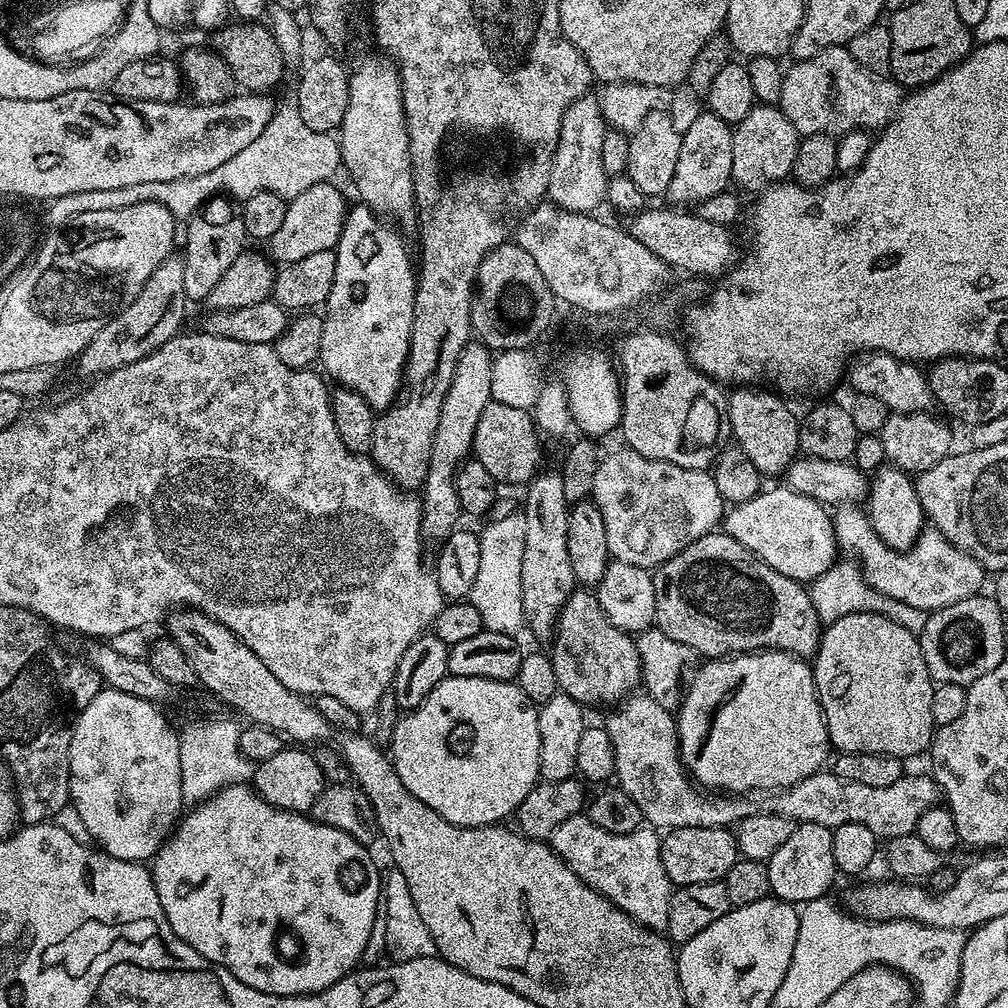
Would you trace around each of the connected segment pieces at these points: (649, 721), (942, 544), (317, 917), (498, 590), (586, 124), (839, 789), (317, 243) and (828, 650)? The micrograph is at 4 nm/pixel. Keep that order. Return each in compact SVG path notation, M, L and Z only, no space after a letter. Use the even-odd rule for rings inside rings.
M633 694L611 709L606 721L614 746L615 783L634 798L645 821L657 830L698 826L728 828L757 812L757 805L740 794L709 794L690 779L680 761L680 741L676 739L676 718L647 694Z
M840 506L835 509L832 522L836 531L836 546L841 553L849 552L860 559L859 571L874 591L890 599L917 607L926 613L935 612L962 598L970 598L981 591L986 569L970 554L955 548L934 527L925 527L920 537L904 552L894 550L874 534L868 513L860 506Z
M247 783L228 784L212 796L197 803L192 813L185 815L175 825L174 831L164 841L156 855L150 861L152 881L158 890L158 902L162 902L162 910L178 938L186 942L202 958L230 970L238 982L246 982L254 990L262 990L275 996L311 996L313 992L321 992L334 982L347 976L361 963L366 942L370 938L370 930L378 918L378 909L382 904L382 872L376 869L372 856L365 845L360 844L350 834L342 830L334 830L334 826L326 826L312 819L311 815L302 812L291 812L275 808L256 792L255 787Z
M515 514L501 520L492 520L485 532L479 533L482 554L478 558L478 575L474 577L474 590L470 603L482 614L482 622L489 632L501 632L507 636L516 636L519 628L525 627L522 610L522 550L526 550L526 518Z
M585 94L580 96L566 110L550 166L550 178L548 179L548 191L546 193L547 199L557 208L564 208L567 212L592 214L597 211L595 208L599 204L605 203L610 179L602 170L602 138L605 131L604 115L600 109L600 101L595 95Z
M832 770L815 772L810 778L802 778L802 782L789 788L773 791L769 796L772 797L766 804L767 811L790 818L796 824L817 824L834 829L846 822L862 822L862 826L874 830L874 834L878 838L913 835L918 826L918 818L922 818L922 814L926 814L926 810L937 807L942 800L940 788L928 774L924 774L924 776L905 774L902 778L898 778L898 782L893 782L890 786L862 786L859 782L846 782L842 778L838 778L835 771Z
M331 181L316 183L289 201L281 229L268 241L269 255L274 260L276 258L280 264L289 264L306 258L307 255L318 254L321 250L335 249L344 229L348 206L334 185Z
M854 613L838 618L833 624L827 625L820 634L820 648L814 657L812 673L816 679L816 692L820 695L820 709L824 711L824 721L828 727L829 745L837 753L861 752L862 754L890 754L901 758L916 756L919 752L927 753L934 735L934 723L931 718L931 703L934 697L934 681L926 666L926 658L922 654L919 635L905 626L900 626L882 613Z

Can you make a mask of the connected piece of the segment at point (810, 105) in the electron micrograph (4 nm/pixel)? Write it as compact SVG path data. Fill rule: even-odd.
M837 46L822 48L814 58L787 65L778 107L801 137L822 134L839 138L855 128L879 130L887 126L901 107L900 92L895 79L858 66L847 47Z

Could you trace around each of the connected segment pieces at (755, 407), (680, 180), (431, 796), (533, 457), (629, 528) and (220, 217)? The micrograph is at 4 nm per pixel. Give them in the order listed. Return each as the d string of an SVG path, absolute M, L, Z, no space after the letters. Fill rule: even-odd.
M738 386L729 393L726 419L730 436L735 447L760 471L761 477L783 477L800 452L800 420L782 399L758 389Z
M704 110L701 111L701 116L696 116L688 124L688 129L685 127L682 132L682 150L678 150L678 166L674 166L674 178L670 178L670 186L668 187L666 196L667 199L672 199L671 203L676 206L695 206L703 200L714 198L714 194L725 191L729 187L732 179L732 159L734 158L734 146L732 145L732 130L733 125L727 124L722 118L718 118L714 113Z
M445 676L434 690L424 699L419 706L405 711L397 719L393 726L390 739L392 739L392 752L390 748L390 759L398 778L402 778L402 786L418 798L418 802L426 802L430 810L442 814L446 822L457 824L460 828L480 828L483 824L498 824L508 819L515 813L517 806L530 794L540 780L540 743L538 742L538 708L533 704L532 699L510 680L491 680L490 678L466 678L465 676Z
M492 399L486 410L482 410L482 416L478 418L471 455L478 462L482 462L482 466L486 466L486 470L490 470L492 477L501 485L524 486L541 471L540 440L542 441L541 433L532 421L529 409L506 406Z
M620 446L617 452L612 452L599 461L593 476L590 499L598 506L598 510L602 510L602 522L606 522L609 557L649 570L659 568L670 558L674 558L674 554L698 542L698 538L717 531L726 511L725 500L718 492L711 471L690 470L674 466L670 462L651 460L627 446Z
M223 194L211 196L194 215L188 217L186 227L188 233L182 236L186 294L189 301L204 302L214 286L221 281L222 274L230 269L230 264L245 251L244 214L237 201Z

